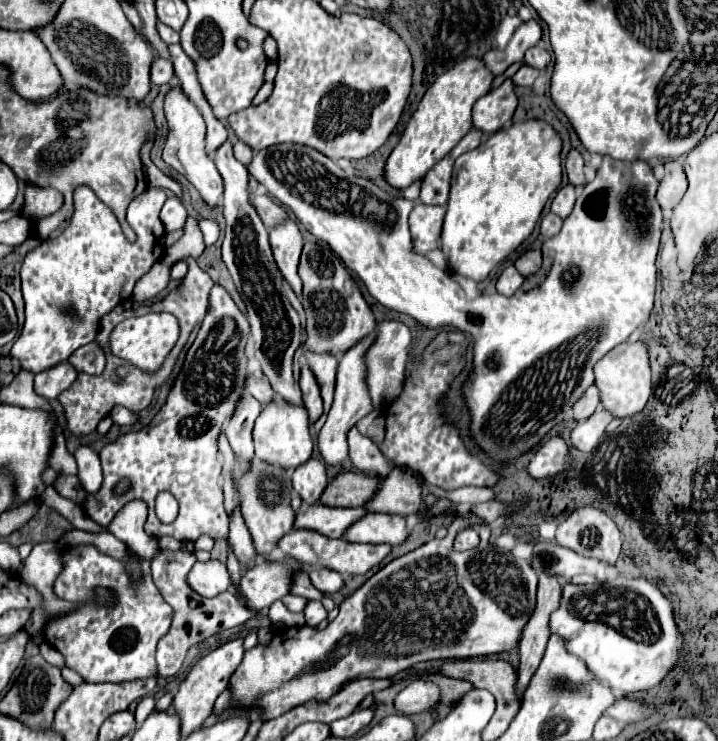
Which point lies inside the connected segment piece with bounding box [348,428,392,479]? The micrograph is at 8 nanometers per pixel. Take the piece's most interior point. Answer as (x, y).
(365, 456)

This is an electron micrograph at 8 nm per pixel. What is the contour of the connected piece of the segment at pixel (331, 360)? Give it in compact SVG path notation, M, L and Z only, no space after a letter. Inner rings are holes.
M306 350L306 362L314 370L314 376L318 380L318 386L322 390L324 412L328 412L330 406L332 406L332 396L334 396L338 358L334 354L316 354L312 350Z

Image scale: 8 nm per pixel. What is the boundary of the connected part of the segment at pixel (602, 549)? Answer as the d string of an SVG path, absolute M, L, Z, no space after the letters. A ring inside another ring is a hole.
M582 506L576 508L556 530L556 542L564 548L574 550L576 554L582 556L590 556L590 558L598 558L610 564L616 564L618 556L620 556L620 548L622 548L622 538L620 538L620 530L616 528L614 520L602 512L600 508L594 506Z

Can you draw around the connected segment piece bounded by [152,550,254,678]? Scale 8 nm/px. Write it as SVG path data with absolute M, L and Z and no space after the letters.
M158 550L156 556L152 558L152 578L154 578L154 584L160 590L160 594L164 596L164 600L174 610L172 626L170 626L168 634L164 638L160 638L160 644L156 648L158 676L164 676L164 678L170 678L170 676L174 676L180 670L180 666L182 666L190 646L210 638L216 632L240 626L240 624L244 624L246 620L250 620L254 616L236 598L236 594L230 592L230 590L220 592L216 598L204 598L204 596L196 594L188 586L188 580L186 580L186 576L188 576L188 572L192 570L194 564L196 564L196 556L194 556L194 552L188 552L188 550L176 550L176 552L172 552L172 550Z

